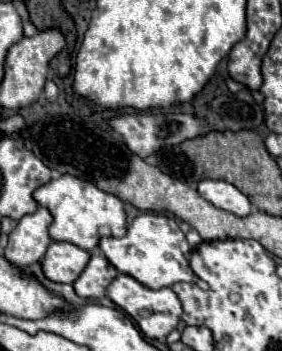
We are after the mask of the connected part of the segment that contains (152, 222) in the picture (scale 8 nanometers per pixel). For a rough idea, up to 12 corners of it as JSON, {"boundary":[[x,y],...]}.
{"boundary":[[139,214],[99,248],[149,288],[201,280],[177,222]]}

